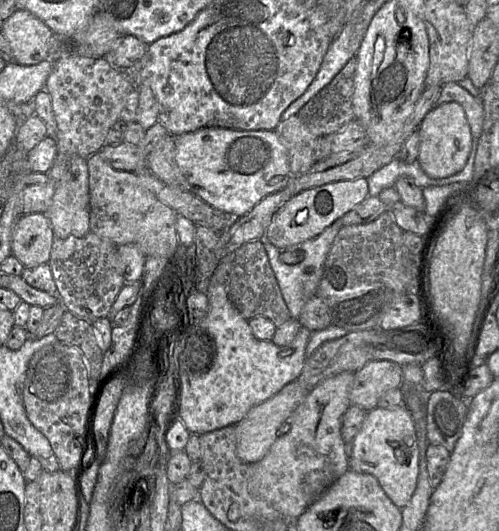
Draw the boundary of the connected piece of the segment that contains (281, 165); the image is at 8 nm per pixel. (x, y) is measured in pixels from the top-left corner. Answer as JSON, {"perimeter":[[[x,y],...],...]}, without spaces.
{"perimeter":[[[203,127],[175,137],[176,162],[190,191],[213,208],[239,217],[292,179],[287,150],[273,130]]]}

